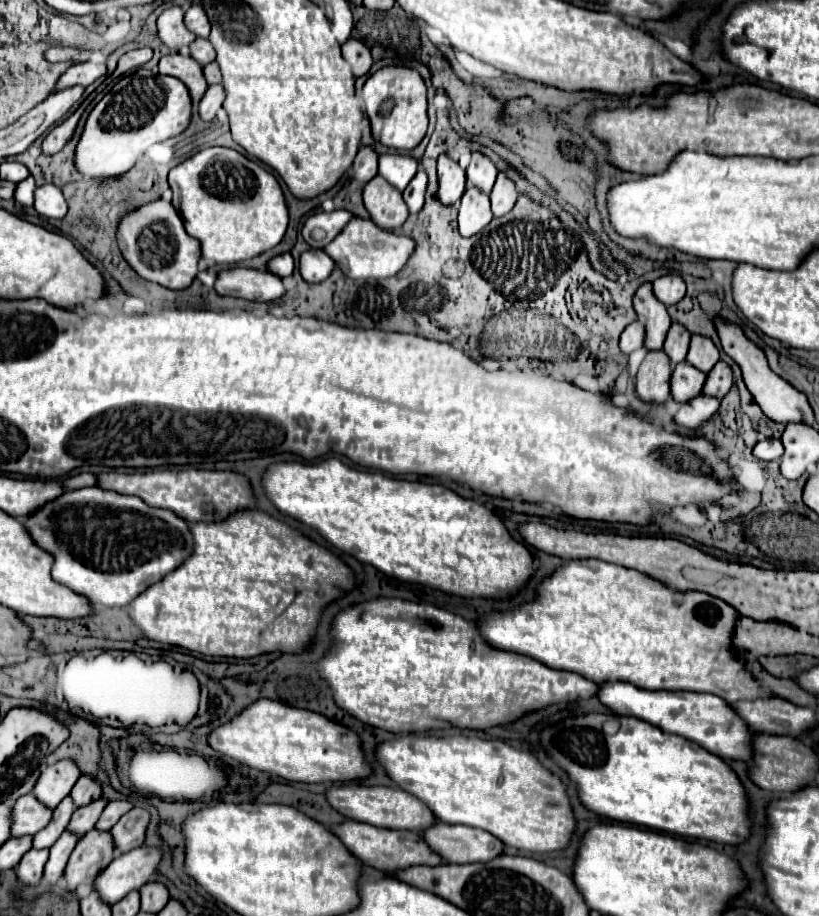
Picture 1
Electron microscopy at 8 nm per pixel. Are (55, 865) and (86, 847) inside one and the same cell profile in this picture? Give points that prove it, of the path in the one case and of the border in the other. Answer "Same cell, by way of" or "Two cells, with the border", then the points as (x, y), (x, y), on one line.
Two cells, with the border (63, 880), (69, 858), (82, 835)

